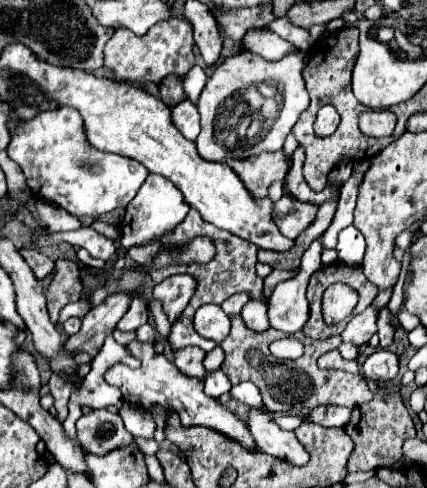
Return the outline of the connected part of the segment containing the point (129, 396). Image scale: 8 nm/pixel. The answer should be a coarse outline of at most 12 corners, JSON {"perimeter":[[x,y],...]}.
{"perimeter":[[133,341],[141,361],[103,375],[123,401],[177,411],[183,425],[219,429],[257,449],[245,421],[203,393],[151,343]]}

